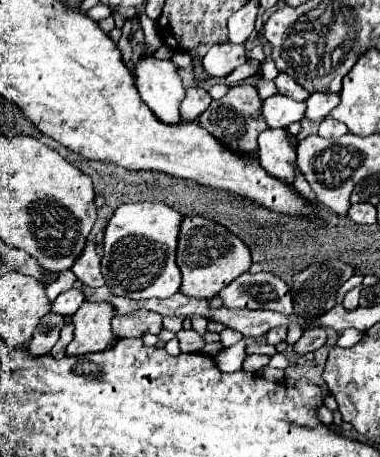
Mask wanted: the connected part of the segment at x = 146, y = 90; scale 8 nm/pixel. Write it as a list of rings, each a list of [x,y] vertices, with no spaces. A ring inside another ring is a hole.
[[[155,57],[139,59],[135,63],[135,85],[149,109],[167,125],[181,123],[179,105],[185,97],[181,77],[171,61],[161,61]]]

